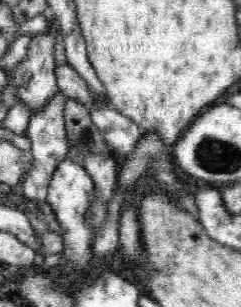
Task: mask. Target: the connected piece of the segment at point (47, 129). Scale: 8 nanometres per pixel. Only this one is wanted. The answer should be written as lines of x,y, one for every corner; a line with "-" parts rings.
57,91
55,97
41,109
37,111
35,115
31,116
31,120
26,131
26,134
31,141
32,164
30,170
26,173
25,179
21,184
23,196
30,201
38,203
40,212
47,215
49,218
53,216
51,213
52,207
47,204
47,195
49,182
51,181
57,165
68,156
68,139
66,136
64,105
68,97
64,95
62,91

